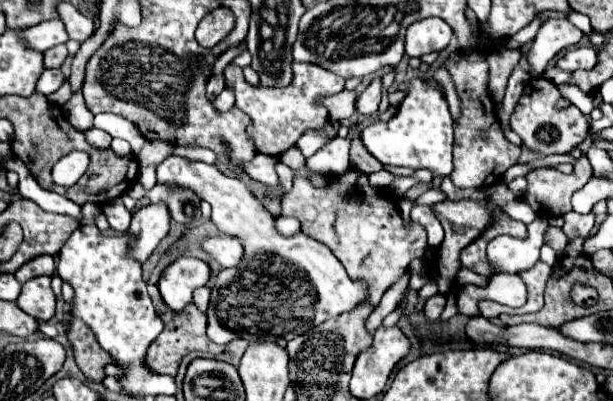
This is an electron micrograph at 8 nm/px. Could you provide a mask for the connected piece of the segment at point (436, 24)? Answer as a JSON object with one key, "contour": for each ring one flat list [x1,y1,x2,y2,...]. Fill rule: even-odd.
{"contour":[[420,19,406,31,406,55,422,57,432,51,442,51,450,43,450,25,442,19]]}

